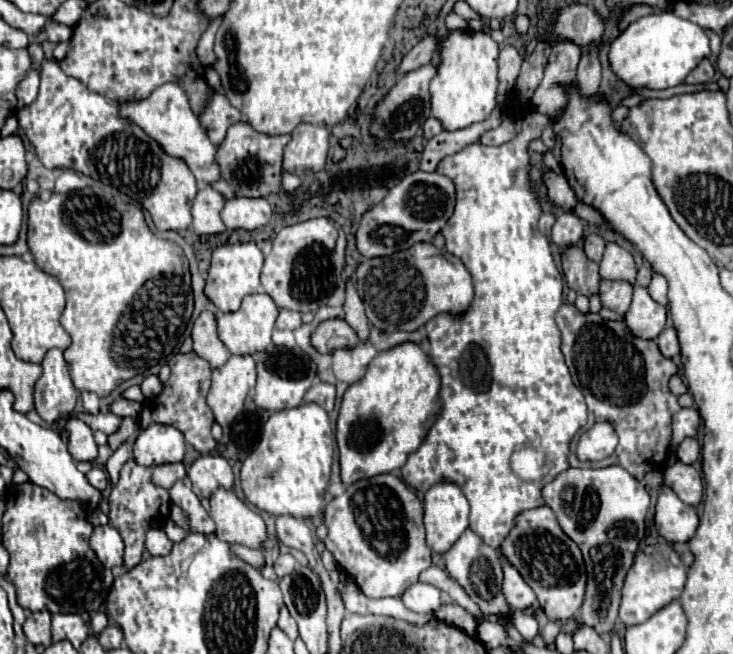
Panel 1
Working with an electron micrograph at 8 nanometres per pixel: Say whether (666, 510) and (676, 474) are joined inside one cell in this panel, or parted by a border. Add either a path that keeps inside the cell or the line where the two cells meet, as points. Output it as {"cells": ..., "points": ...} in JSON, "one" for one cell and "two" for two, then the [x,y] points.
{"cells":"two","points":[[664,485],[672,488],[673,492],[685,504],[698,508]]}

